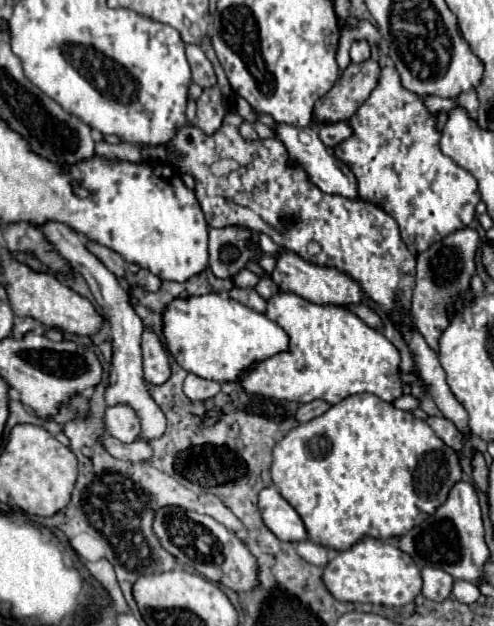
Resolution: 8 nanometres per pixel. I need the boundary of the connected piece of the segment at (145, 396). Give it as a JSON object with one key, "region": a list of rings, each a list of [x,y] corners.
{"region":[[[50,221],[42,227],[42,233],[46,235],[46,239],[50,243],[56,245],[58,253],[78,271],[82,273],[82,277],[86,279],[96,303],[102,307],[104,311],[104,319],[110,323],[110,335],[112,335],[112,371],[116,373],[116,383],[108,385],[104,391],[106,397],[106,405],[118,405],[124,403],[128,407],[132,407],[140,419],[140,439],[142,441],[152,441],[164,435],[166,431],[166,417],[162,413],[162,409],[156,405],[156,401],[150,397],[148,393],[148,385],[142,377],[142,351],[140,351],[140,337],[144,333],[144,325],[142,319],[136,315],[134,305],[130,303],[130,295],[126,293],[126,289],[122,289],[122,285],[118,283],[116,275],[112,271],[108,271],[104,267],[104,263],[92,255],[86,249],[86,239],[82,235],[78,235],[76,231],[72,231],[68,225],[64,223],[56,223]]]}

